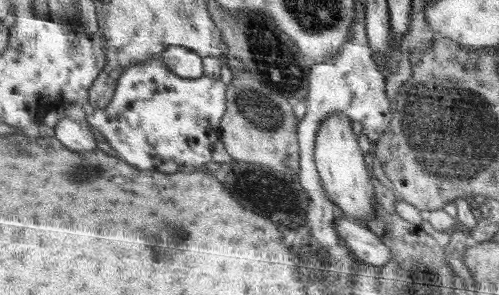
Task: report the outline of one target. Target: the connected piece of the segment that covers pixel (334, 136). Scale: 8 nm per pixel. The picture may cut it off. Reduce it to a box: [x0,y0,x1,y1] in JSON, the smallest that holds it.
[314,113,376,225]

